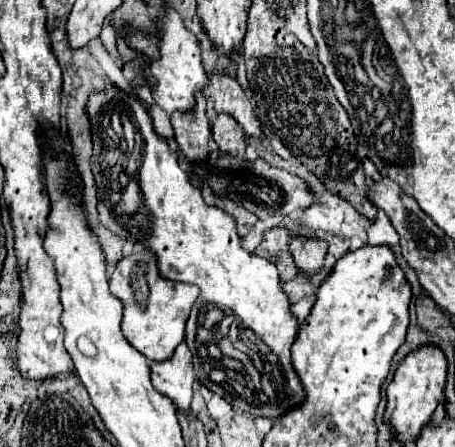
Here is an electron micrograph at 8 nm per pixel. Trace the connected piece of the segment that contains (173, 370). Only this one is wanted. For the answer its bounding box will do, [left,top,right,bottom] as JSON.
[151,342,195,412]

